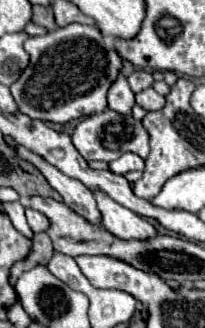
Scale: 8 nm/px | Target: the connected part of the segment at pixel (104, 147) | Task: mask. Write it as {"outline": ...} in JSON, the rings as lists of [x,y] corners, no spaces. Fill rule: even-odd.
{"outline":[[[104,110],[100,114],[94,114],[86,120],[82,120],[76,130],[72,132],[72,142],[76,146],[76,150],[86,158],[86,160],[104,160],[104,162],[112,162],[116,158],[120,158],[124,152],[134,152],[142,158],[148,156],[150,146],[148,146],[148,132],[144,130],[140,120],[134,120],[130,114],[128,116],[120,116],[112,110]]]}

